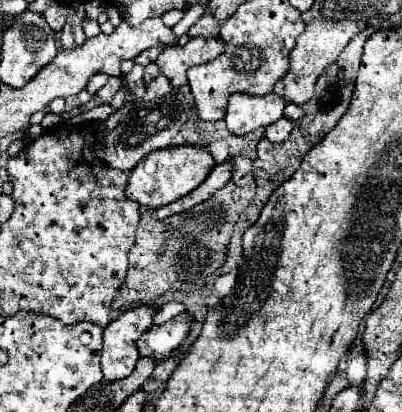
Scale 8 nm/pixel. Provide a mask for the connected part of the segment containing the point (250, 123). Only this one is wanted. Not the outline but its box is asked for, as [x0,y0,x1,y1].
[226,92,286,136]

